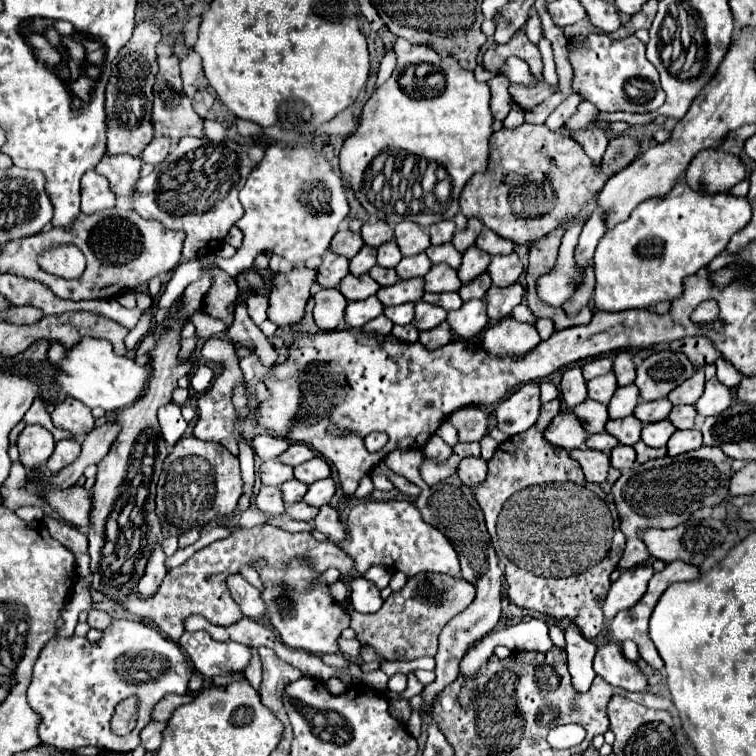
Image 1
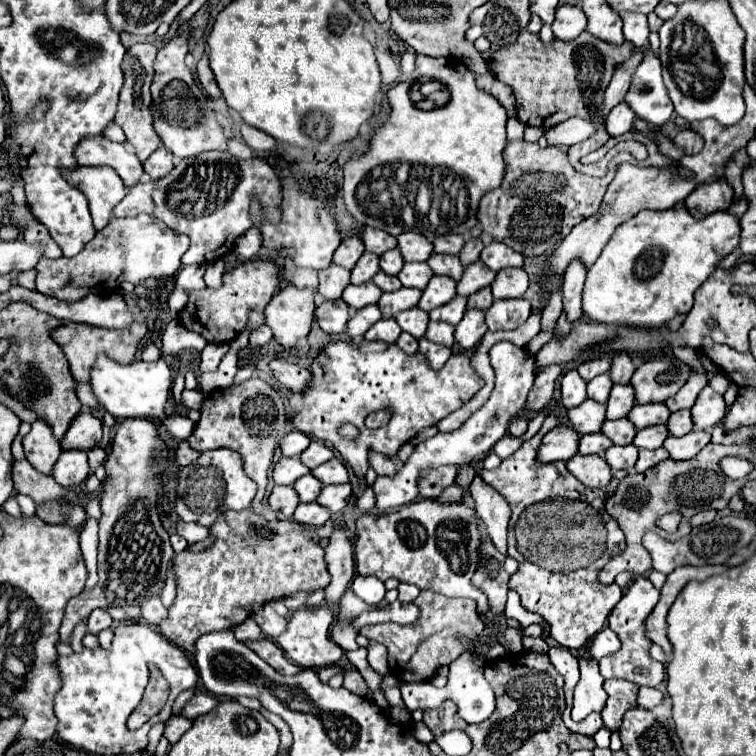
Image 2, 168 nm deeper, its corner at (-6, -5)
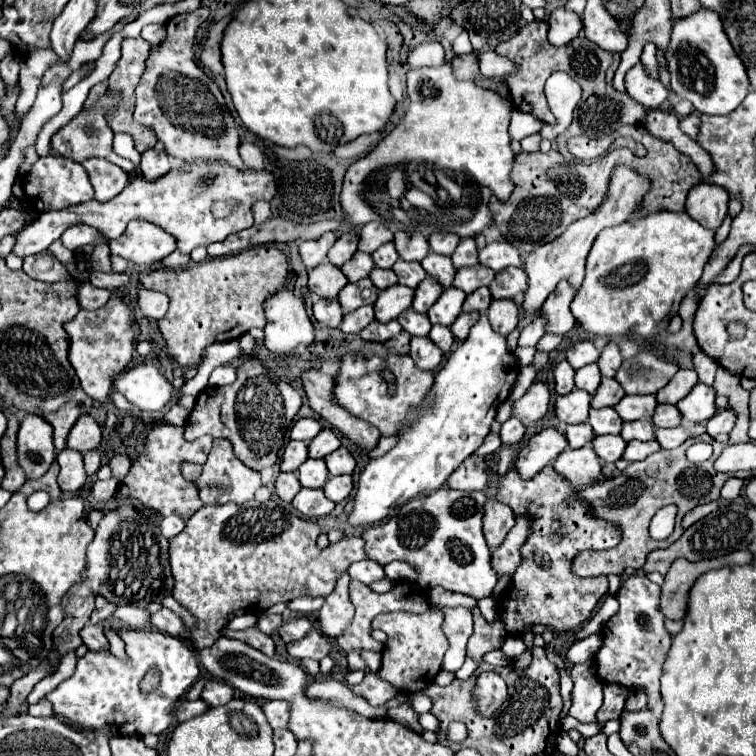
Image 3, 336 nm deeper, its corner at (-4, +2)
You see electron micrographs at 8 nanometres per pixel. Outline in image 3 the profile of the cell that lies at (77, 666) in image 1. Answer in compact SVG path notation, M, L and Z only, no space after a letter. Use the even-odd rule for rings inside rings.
M123 630L119 634L127 646L131 662L123 662L107 652L87 652L77 660L77 670L69 680L63 680L45 698L53 704L57 716L85 730L99 730L125 724L125 734L161 734L171 726L175 702L193 686L199 676L199 664L189 646L169 634L157 630ZM151 670L159 670L159 686L151 696L143 696L139 684Z

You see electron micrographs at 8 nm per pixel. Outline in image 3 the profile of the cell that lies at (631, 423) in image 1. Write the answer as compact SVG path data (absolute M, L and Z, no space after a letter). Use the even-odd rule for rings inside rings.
M601 408L589 412L589 424L593 426L595 434L619 434L623 420L613 408Z

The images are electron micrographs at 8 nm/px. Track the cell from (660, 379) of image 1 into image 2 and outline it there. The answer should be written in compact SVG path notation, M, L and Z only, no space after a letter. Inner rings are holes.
M655 359L643 363L631 377L635 397L639 403L663 403L673 397L691 375L687 363Z

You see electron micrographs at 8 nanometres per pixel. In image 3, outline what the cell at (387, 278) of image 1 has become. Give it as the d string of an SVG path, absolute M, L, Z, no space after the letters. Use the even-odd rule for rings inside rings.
M373 268L373 270L371 270L371 274L369 274L369 278L371 278L371 282L373 282L379 290L385 290L385 288L389 288L389 286L397 284L397 276L395 276L395 272L393 272L393 270Z

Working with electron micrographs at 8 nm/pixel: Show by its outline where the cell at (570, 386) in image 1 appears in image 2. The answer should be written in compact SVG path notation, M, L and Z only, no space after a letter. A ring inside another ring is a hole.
M575 369L567 371L561 379L561 395L561 401L567 409L581 405L587 399L587 381L583 381Z

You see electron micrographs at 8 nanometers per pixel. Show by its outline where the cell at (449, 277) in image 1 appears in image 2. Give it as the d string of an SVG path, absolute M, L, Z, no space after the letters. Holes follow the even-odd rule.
M433 275L429 285L423 289L423 297L419 301L419 309L431 311L433 307L441 307L443 303L449 303L457 295L457 283L451 281L451 277L439 277Z

